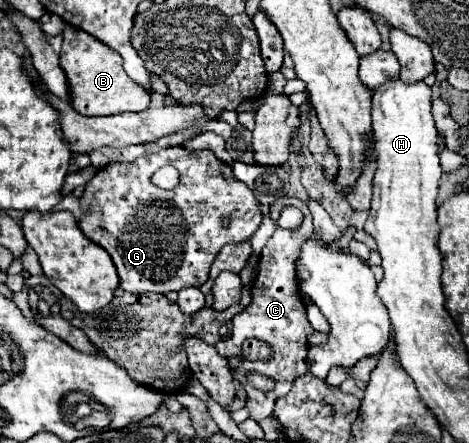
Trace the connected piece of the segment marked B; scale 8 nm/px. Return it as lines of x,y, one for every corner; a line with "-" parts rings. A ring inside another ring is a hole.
67,25
63,31
61,65
63,71
67,71
67,81
71,85
71,107
81,115
119,115
127,111
137,113
145,111
151,103
151,95
125,73
121,55
77,27

